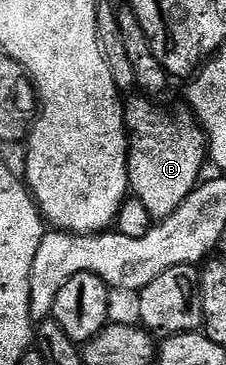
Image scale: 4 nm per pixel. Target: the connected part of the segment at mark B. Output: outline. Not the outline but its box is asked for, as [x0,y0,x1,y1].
[124,95,209,223]

